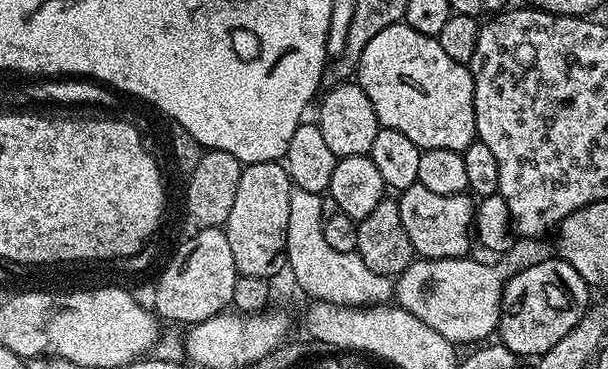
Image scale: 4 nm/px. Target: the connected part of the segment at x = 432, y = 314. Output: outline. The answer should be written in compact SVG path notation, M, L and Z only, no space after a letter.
M517 240L494 264L462 258L415 259L395 281L395 299L401 309L418 316L448 342L458 346L485 341L497 331L504 284L520 271L543 262L545 243Z

